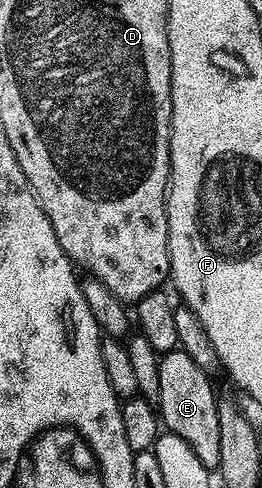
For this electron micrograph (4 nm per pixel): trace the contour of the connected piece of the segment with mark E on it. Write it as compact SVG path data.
M181 348L170 350L168 353L161 355L158 359L160 364L160 392L156 399L157 409L160 411L160 422L169 433L180 436L192 447L192 452L196 452L196 457L200 459L200 464L207 468L217 468L220 464L220 416L218 415L218 398L214 394L214 386L210 383L211 375L202 370L184 352Z

